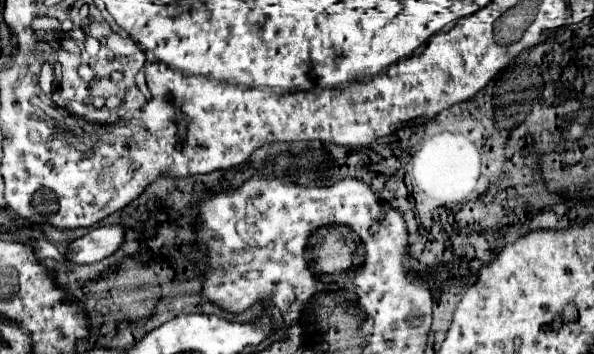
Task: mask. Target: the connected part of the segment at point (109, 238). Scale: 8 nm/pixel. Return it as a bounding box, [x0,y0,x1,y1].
[66,226,124,264]

